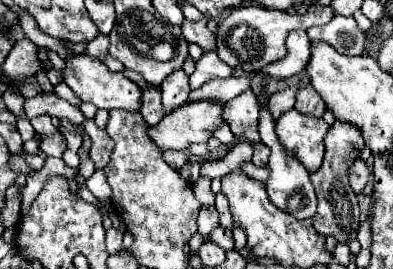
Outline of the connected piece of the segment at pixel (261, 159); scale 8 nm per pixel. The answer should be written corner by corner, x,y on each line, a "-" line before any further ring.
254,143
254,155
252,155
252,163
258,165
258,167
266,167
268,165
268,155
270,155
270,149
262,143

